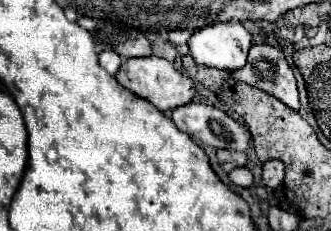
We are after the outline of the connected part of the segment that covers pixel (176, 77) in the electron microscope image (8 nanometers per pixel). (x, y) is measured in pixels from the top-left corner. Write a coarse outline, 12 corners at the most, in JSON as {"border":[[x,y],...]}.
{"border":[[161,57],[125,59],[115,79],[159,111],[195,97]]}

